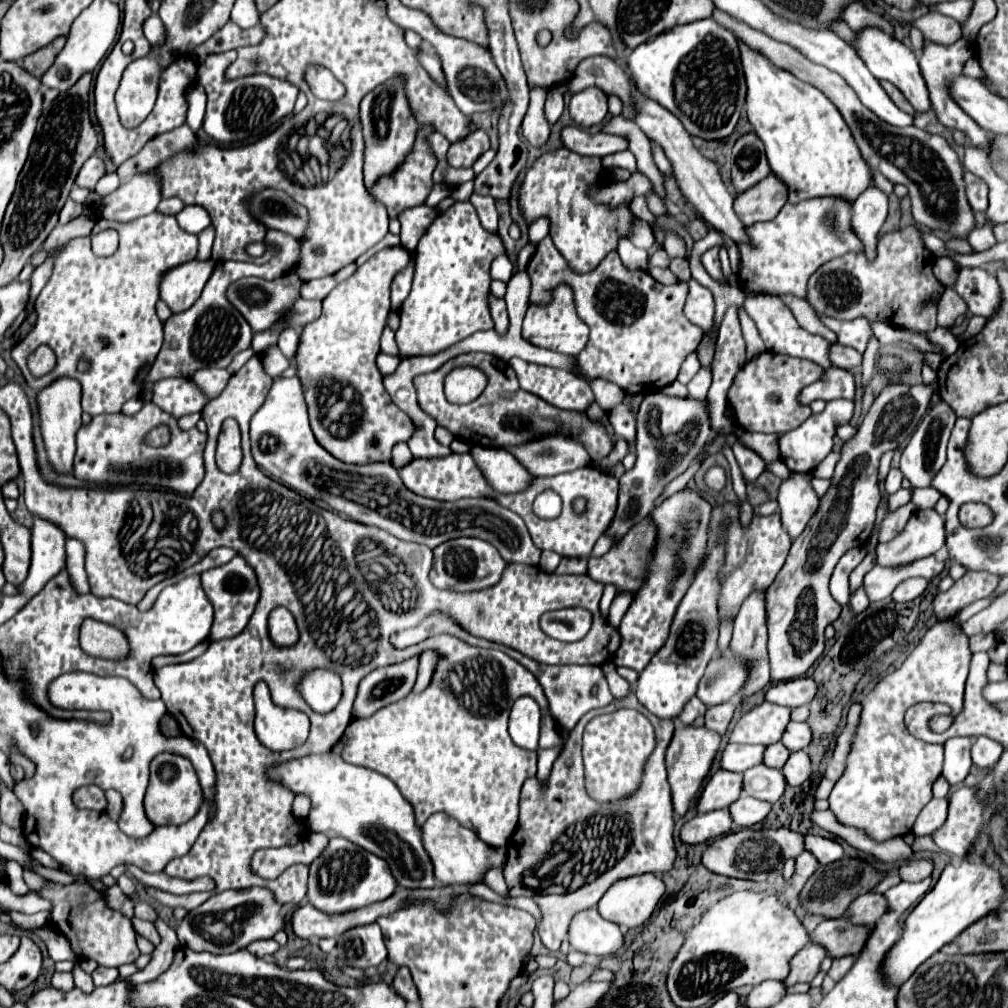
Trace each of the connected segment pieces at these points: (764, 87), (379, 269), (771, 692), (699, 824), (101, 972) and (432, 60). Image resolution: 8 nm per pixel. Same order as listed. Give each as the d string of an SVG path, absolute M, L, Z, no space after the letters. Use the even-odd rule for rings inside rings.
M741 40L737 44L747 82L747 118L765 144L771 170L787 184L789 202L797 204L817 196L841 196L853 202L873 182L839 110L815 86L793 78L761 52L745 48Z
M389 248L371 256L349 280L333 288L331 294L337 290L337 295L323 300L321 316L301 332L297 364L313 434L327 452L347 464L391 462L391 448L397 442L407 442L413 434L411 418L391 402L376 364L381 335L387 324L391 278L407 264L407 260L409 252L405 248ZM344 381L349 386L352 384L354 390L343 388L339 382ZM355 404L357 412L361 412L357 424ZM341 408L345 408L345 418L341 420L353 420L355 426L355 432L351 432L353 426L349 426L349 436L337 436L337 412L341 412Z
M803 676L803 678L795 678L795 680L787 680L771 686L765 694L765 700L773 704L797 708L797 706L809 704L815 698L815 694L817 694L815 680L811 676Z
M715 810L709 814L697 814L681 828L681 840L687 844L701 844L711 838L719 838L729 834L733 828L733 818L729 810Z
M97 966L97 970L95 970L91 976L93 976L95 986L107 986L107 984L113 984L113 982L115 982L115 978L119 976L119 972L117 972L117 968Z
M419 50L417 58L419 58L421 66L429 72L431 80L435 80L437 84L441 84L441 88L445 88L445 76L443 76L443 72L441 72L441 62L437 60L437 56L431 56L431 54L427 54L425 50Z

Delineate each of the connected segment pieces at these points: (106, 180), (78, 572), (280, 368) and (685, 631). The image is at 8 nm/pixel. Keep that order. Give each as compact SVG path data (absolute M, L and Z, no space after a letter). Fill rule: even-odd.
M111 172L111 174L105 174L105 176L97 182L95 192L97 192L99 196L107 196L107 194L113 192L117 186L119 186L119 178L117 178L115 172Z
M69 538L65 542L65 550L67 550L67 574L71 580L71 586L77 594L87 594L89 584L83 568L83 544Z
M271 348L267 354L263 352L261 354L261 360L263 360L263 366L267 368L265 372L271 374L273 378L279 378L291 366L291 362L277 348Z
M717 546L705 568L699 576L695 576L693 584L689 586L687 594L683 596L677 614L671 624L671 632L667 642L659 648L653 660L645 666L639 674L635 696L637 700L661 720L675 720L681 714L681 708L695 696L699 680L715 656L717 650L717 636L719 636L719 616L717 616L717 596L719 596L719 582L717 582L717 568L723 564L723 548Z

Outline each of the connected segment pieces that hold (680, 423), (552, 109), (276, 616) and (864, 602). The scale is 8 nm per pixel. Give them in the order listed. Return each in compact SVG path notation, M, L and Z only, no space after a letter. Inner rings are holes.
M663 392L647 394L641 402L637 414L637 444L635 466L625 472L619 480L619 506L613 518L611 528L605 534L611 534L615 542L641 518L651 512L653 500L661 494L667 482L685 472L685 468L695 460L703 444L711 436L709 422L709 404L707 400L693 400L691 396L667 396ZM659 428L659 436L657 436Z
M549 90L547 100L545 100L545 118L553 126L563 114L563 94Z
M275 608L269 615L269 638L277 648L295 646L299 632L293 615L286 608Z
M859 588L857 592L853 592L853 594L851 594L849 608L851 608L851 614L853 614L853 616L861 614L861 612L863 612L867 606L869 606L869 600L867 600L867 596L865 596L863 588Z

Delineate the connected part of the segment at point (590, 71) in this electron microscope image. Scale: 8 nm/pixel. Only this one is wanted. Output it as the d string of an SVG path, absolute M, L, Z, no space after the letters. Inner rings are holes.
M591 56L585 62L577 66L577 72L573 80L569 82L569 92L581 92L589 86L601 88L605 94L617 94L623 100L623 118L629 118L629 82L623 74L623 70L615 64L615 60L609 60L607 56Z

